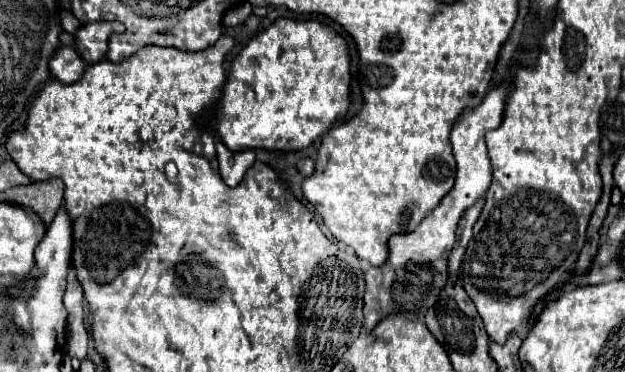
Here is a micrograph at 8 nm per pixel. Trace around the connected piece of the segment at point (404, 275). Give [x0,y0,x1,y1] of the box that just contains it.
[364,67,518,331]

